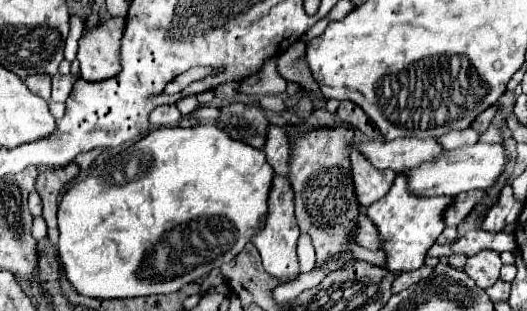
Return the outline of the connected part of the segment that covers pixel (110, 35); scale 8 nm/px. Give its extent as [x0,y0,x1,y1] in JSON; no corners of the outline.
[77,16,125,82]

